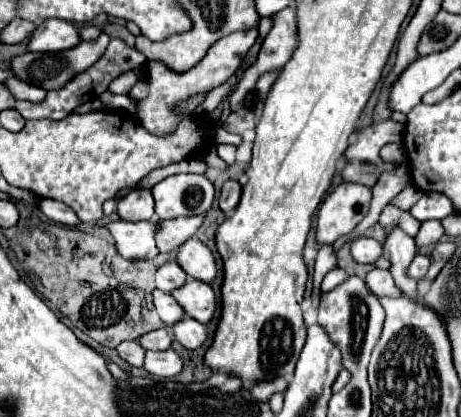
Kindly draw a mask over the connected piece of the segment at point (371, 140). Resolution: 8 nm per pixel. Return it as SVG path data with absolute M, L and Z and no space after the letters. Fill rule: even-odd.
M390 119L372 123L372 125L356 131L356 141L352 141L348 145L348 149L344 151L344 159L368 161L368 163L384 169L386 163L380 159L378 151L386 143L400 143L402 135L404 135L404 123L396 123Z

